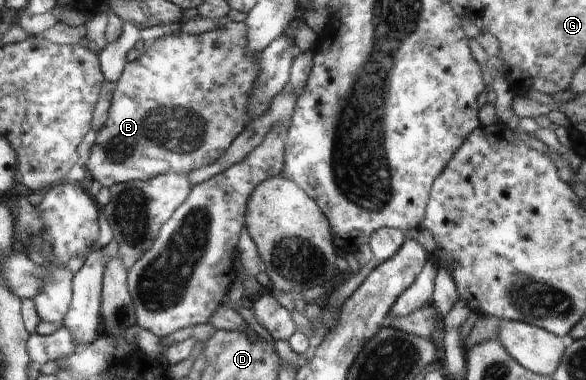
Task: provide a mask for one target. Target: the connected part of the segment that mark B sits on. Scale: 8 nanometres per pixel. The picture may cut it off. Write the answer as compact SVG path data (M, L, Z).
M229 21L227 24L218 26L211 32L205 32L199 35L184 34L183 32L176 33L175 35L166 35L155 40L153 44L140 46L143 51L141 56L133 60L133 62L127 62L125 64L123 74L121 74L121 77L115 84L107 121L97 133L97 139L93 146L91 146L87 163L83 166L91 174L93 181L97 181L103 187L107 188L110 188L113 184L123 182L146 181L147 179L169 172L173 174L188 174L193 170L213 164L215 160L219 160L225 154L225 150L231 146L233 140L237 136L240 136L247 128L247 120L249 120L249 116L247 116L249 94L253 92L253 88L257 84L257 76L259 76L259 72L261 71L259 55L247 50L247 24L245 21Z

